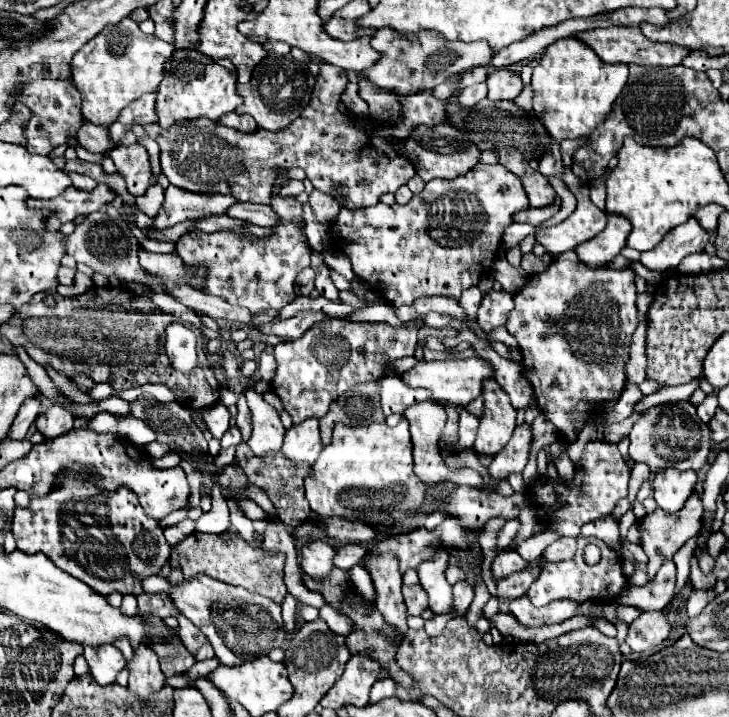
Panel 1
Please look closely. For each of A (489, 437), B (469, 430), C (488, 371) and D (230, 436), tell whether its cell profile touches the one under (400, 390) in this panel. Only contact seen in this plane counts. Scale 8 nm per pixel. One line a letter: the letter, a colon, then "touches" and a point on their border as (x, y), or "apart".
A: apart
B: apart
C: touches (418, 387)
D: apart

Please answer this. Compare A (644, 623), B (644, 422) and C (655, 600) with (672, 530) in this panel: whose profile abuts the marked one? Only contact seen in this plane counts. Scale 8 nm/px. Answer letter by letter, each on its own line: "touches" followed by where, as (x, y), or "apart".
A: apart
B: apart
C: touches (659, 567)

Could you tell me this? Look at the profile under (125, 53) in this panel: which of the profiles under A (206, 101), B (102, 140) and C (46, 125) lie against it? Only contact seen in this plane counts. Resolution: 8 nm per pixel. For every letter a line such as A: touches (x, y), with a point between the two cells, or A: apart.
A: touches (163, 71)
B: touches (95, 123)
C: touches (80, 99)

